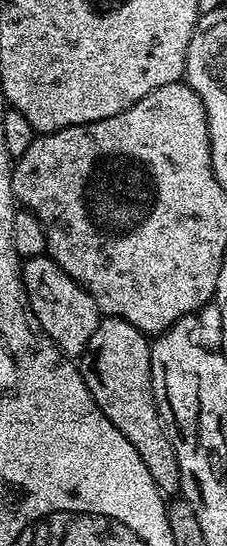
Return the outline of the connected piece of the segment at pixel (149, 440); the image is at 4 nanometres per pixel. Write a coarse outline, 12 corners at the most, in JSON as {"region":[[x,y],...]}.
{"region":[[104,317],[77,365],[164,496],[181,468],[155,406],[151,342]]}

